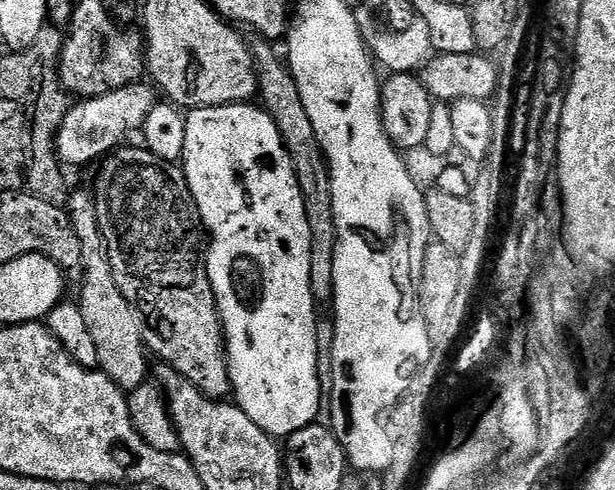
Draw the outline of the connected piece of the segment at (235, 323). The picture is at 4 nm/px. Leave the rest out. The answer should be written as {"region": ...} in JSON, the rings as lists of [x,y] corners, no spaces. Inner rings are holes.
{"region":[[[255,103],[241,105],[218,105],[188,112],[185,117],[185,147],[181,158],[183,174],[187,176],[189,191],[199,208],[204,230],[209,234],[209,248],[206,250],[207,274],[213,287],[215,302],[219,308],[219,318],[223,321],[223,335],[227,338],[227,362],[231,371],[233,401],[239,408],[261,427],[270,437],[286,439],[301,427],[316,424],[319,408],[324,408],[325,396],[321,383],[318,382],[318,343],[317,343],[317,302],[311,290],[311,236],[309,235],[309,219],[305,219],[305,199],[301,199],[301,187],[297,183],[297,175],[293,171],[293,163],[289,159],[289,151],[277,129],[277,123],[266,109]]]}

